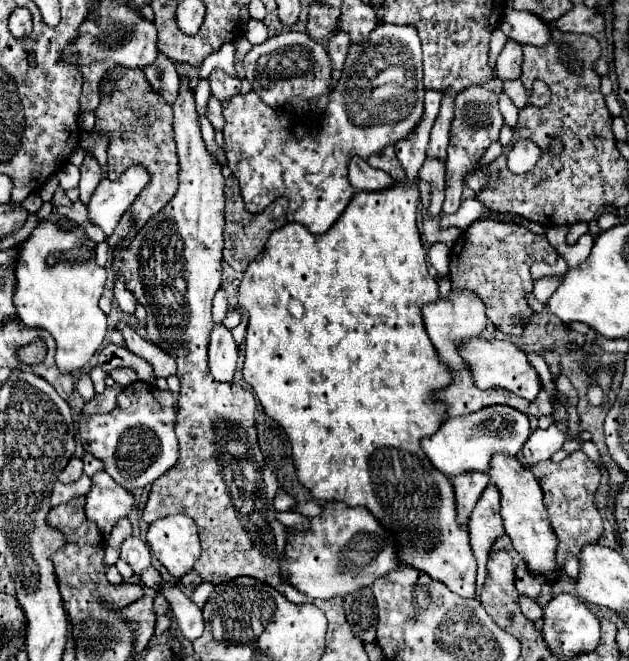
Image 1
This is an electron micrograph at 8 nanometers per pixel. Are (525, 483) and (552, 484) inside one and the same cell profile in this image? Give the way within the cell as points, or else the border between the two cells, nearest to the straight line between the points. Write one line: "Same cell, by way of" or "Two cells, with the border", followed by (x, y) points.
Two cells, with the border (528, 467), (541, 485), (544, 494), (544, 503), (547, 507), (549, 522), (558, 540), (558, 552), (556, 555), (558, 564)

